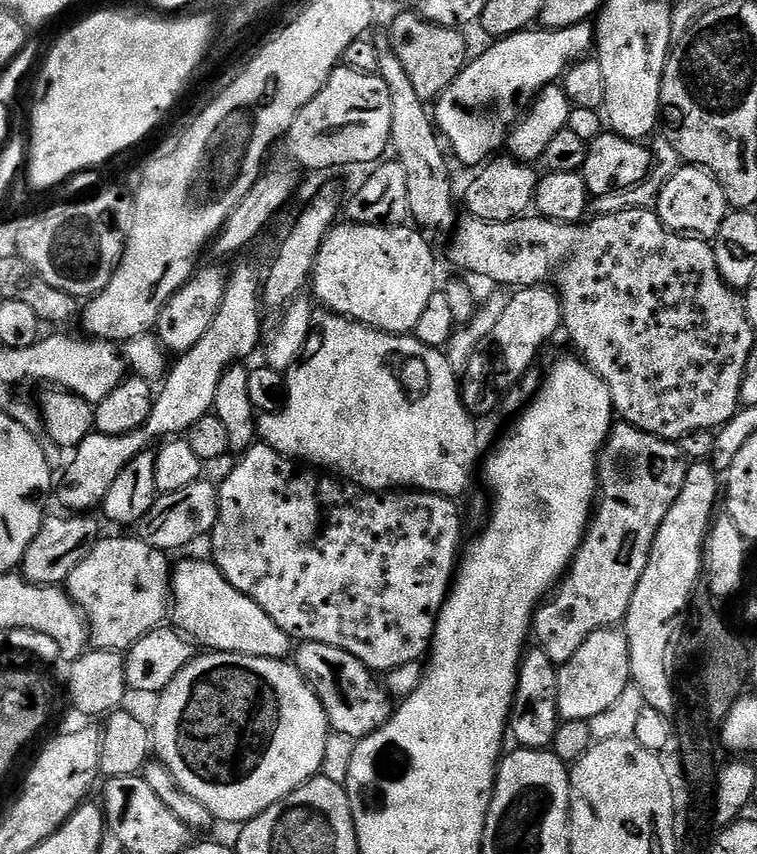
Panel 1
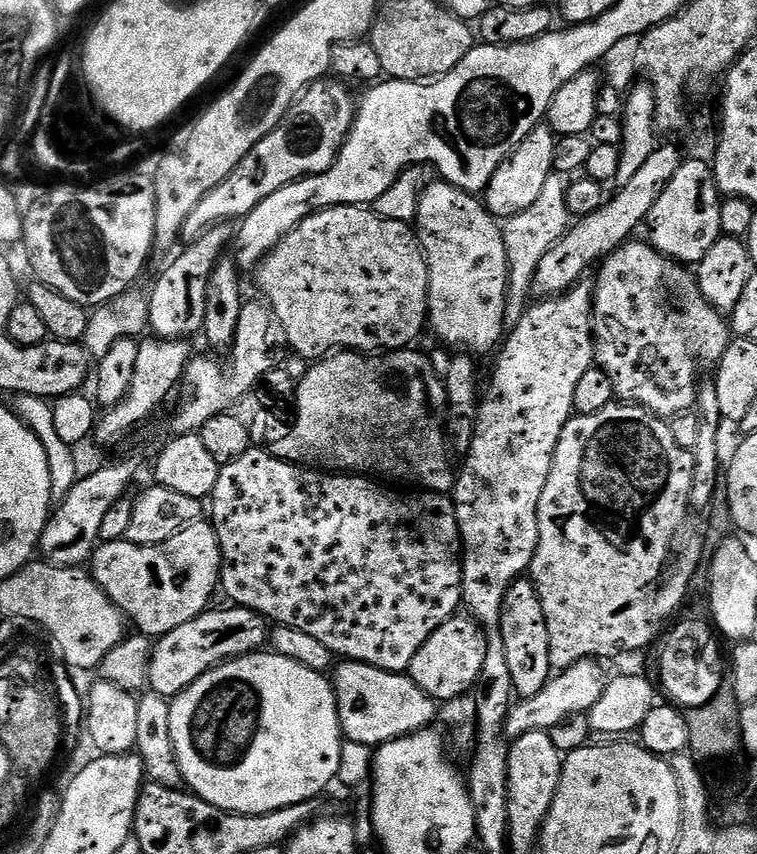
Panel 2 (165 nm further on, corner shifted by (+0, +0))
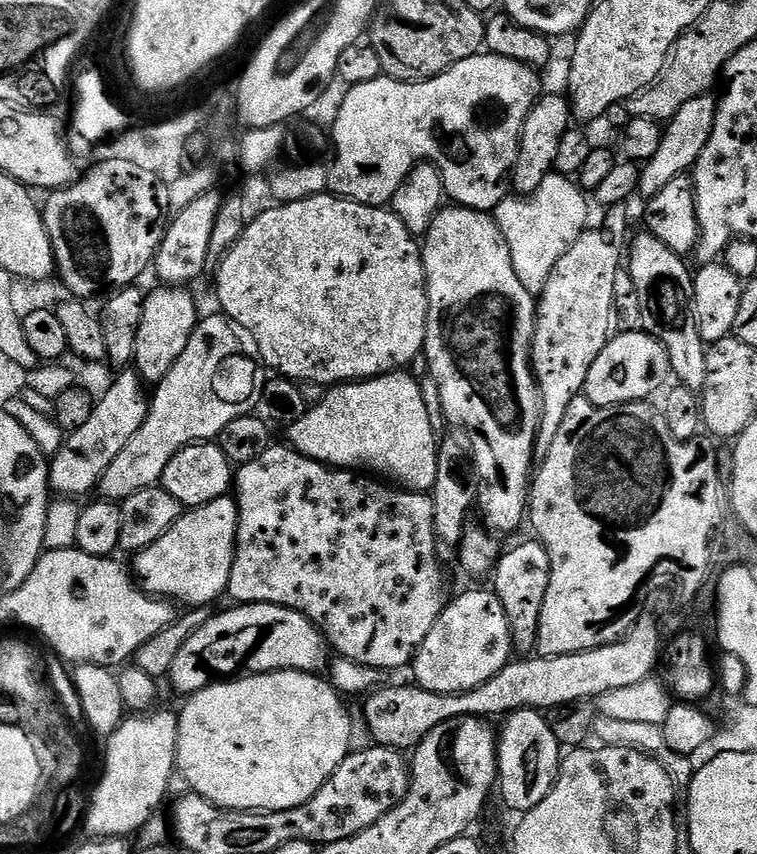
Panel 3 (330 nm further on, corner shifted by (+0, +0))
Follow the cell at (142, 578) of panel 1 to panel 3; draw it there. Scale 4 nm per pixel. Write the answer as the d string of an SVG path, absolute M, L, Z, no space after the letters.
M231 495L214 498L214 502L203 504L201 508L185 511L183 516L150 546L135 553L136 568L134 579L150 596L163 598L183 606L212 606L215 600L228 590L228 579L236 553L236 527L238 526L238 506Z

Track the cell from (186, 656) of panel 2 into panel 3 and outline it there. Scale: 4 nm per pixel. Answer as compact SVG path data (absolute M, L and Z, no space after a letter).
M241 604L231 606L225 612L217 611L190 638L182 650L178 650L174 658L174 666L168 672L167 679L172 680L172 688L180 698L193 696L203 688L209 688L213 682L239 678L257 672L311 672L320 674L330 663L330 645L324 639L319 628L289 608L274 606L273 604Z

